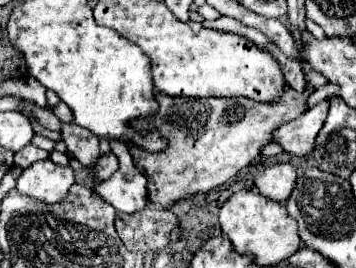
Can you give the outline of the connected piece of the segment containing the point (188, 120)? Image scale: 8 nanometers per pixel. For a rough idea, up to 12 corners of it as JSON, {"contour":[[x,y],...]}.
{"contour":[[306,72],[272,104],[172,98],[134,130],[162,130],[168,148],[128,144],[150,202],[210,192],[272,142],[328,84]]}

